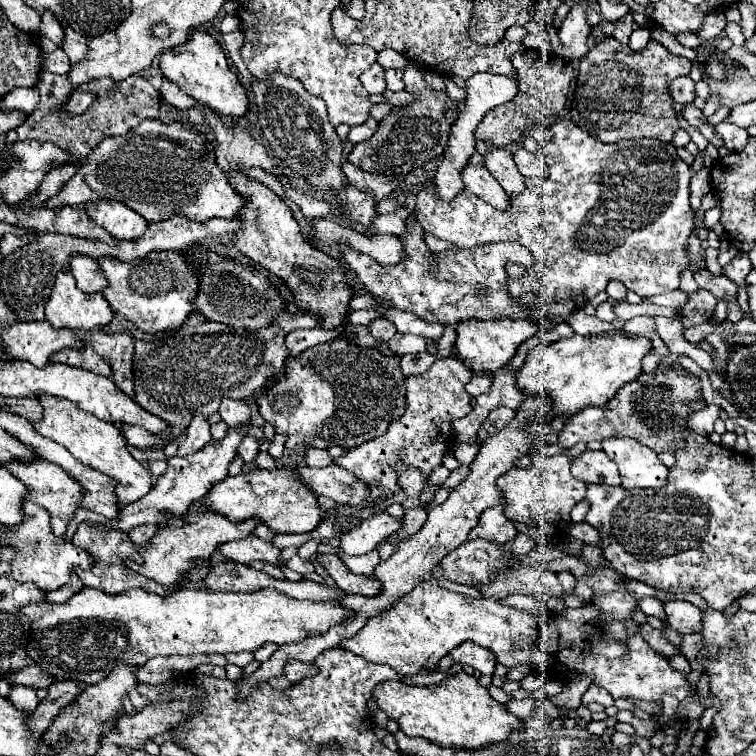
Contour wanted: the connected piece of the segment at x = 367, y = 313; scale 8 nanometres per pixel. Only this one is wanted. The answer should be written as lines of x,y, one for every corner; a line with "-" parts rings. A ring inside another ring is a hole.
356,310
350,312
350,324
360,324
360,326
368,326
372,320
380,318
382,314
378,314
376,310

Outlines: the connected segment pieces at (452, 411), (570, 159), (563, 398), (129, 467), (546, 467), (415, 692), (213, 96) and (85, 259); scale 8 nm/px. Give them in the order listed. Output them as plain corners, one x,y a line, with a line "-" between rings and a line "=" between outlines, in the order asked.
448,356
436,360
428,372
420,376
406,378
406,410
402,418
394,420
384,436
364,442
358,448
348,450
342,458
336,458
336,464
354,472
360,480
370,484
372,504
388,500
396,496
402,488
398,484
398,476
390,472
390,460
402,460
404,464
414,464
426,476
430,476
432,468
442,464
444,452
450,450
454,436
450,436
450,424
470,412
470,394
466,392
466,384
470,382
470,370
456,356
=
556,120
552,134
552,144
542,146
550,176
546,180
528,178
526,190
512,196
510,212
490,208
490,204
468,190
464,190
454,204
438,204
438,200
430,196
430,186
426,186
416,196
418,224
436,238
454,242
454,246
476,246
478,236
482,236
482,242
508,240
526,246
534,262
524,276
508,276
506,288
512,298
532,292
534,300
531,304
558,316
568,316
580,310
588,300
604,290
610,280
620,280
628,290
642,298
676,290
680,284
680,272
686,270
690,262
686,240
694,228
694,212
688,202
688,184
692,178
690,166
676,156
672,144
652,138
604,144
570,120
=
602,334
602,336
572,336
552,344
538,344
526,356
524,366
516,374
516,384
526,396
542,396
552,402
550,414
538,414
536,422
552,422
558,414
572,416
586,406
604,406
616,392
640,376
640,360
652,350
652,342
642,336
=
38,396
38,398
42,400
42,406
44,406
44,420
34,422
36,432
66,446
66,450
82,464
116,480
114,492
116,492
116,498
120,504
130,504
150,492
150,488
152,488
150,472
138,460
132,458
132,454
126,448
126,440
124,440
122,432
112,422
100,420
94,414
82,412
68,400
58,400
54,396
=
537,453
531,458
530,467
510,468
496,480
498,488
504,492
504,498
508,500
506,514
510,516
510,520
518,520
528,526
538,526
542,531
552,532
553,536
564,535
566,526
572,524
570,510
574,508
574,504
584,499
586,486
581,480
572,478
571,462
566,455
544,456
=
466,672
448,676
448,686
410,686
398,680
386,680
372,690
372,696
380,710
386,712
390,720
398,722
406,736
426,738
428,742
446,748
482,748
486,744
496,744
498,740
506,740
512,730
524,728
520,718
506,712
506,706
496,702
488,690
=
194,32
192,38
186,40
184,44
166,50
160,56
160,70
168,80
178,84
188,96
192,96
200,104
210,106
220,116
232,116
232,118
246,116
250,104
246,88
240,84
238,76
232,74
232,70
228,68
226,54
212,36
=
74,254
70,258
70,272
74,274
76,286
82,292
102,292
108,286
108,280
106,280
102,268
90,256

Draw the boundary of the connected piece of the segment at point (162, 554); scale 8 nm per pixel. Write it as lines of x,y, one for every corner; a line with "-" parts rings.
198,504
194,510
186,512
182,526
158,526
156,534
148,540
148,546
138,548
138,554
142,556
142,564
138,564
134,560
126,560
126,566
146,578
152,578
154,582
158,582
162,586
178,586
182,580
186,580
190,570
196,568
194,562
198,558
210,560
216,554
218,546
222,546
230,540
246,538
258,524
260,524
258,518
230,522
226,516

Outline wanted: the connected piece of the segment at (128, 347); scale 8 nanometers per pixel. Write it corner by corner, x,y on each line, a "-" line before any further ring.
102,330
92,332
90,346
98,356
102,356
112,368
114,384
130,398
134,398
132,384
132,356
134,356
134,338
130,332
106,334

